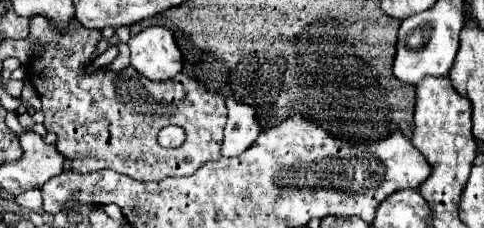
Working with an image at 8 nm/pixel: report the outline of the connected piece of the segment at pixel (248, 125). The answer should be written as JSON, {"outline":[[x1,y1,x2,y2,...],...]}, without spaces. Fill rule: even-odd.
{"outline":[[232,96,226,98,225,102,228,108,228,122,224,130,222,156,238,156,254,144,262,126,254,114,254,108,250,108,248,104,236,104]]}

